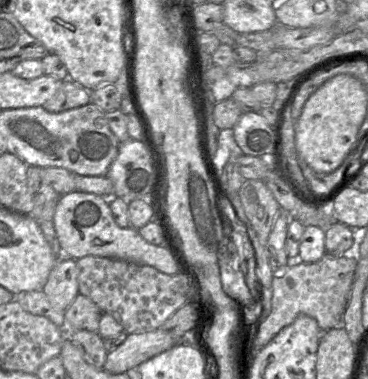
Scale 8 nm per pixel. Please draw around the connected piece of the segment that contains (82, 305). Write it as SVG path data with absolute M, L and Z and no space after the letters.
M78 294L64 311L68 329L90 332L98 332L101 314L99 307L82 294Z

